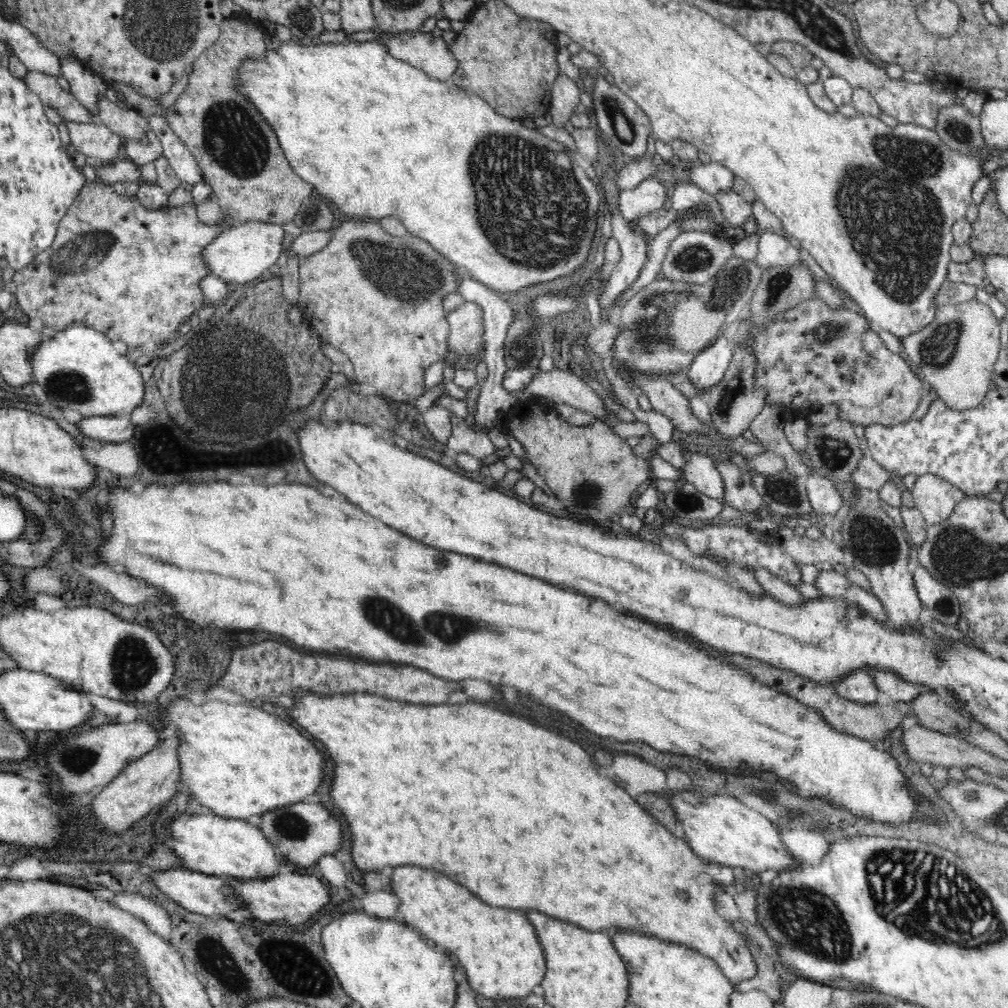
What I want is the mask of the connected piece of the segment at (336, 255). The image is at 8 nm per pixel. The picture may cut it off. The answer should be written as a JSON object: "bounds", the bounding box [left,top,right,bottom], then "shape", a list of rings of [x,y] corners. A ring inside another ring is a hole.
{"bounds":[298,221,458,405],"shape":[[[344,221],[341,226],[333,230],[330,236],[330,242],[326,244],[326,248],[319,249],[318,252],[308,256],[300,256],[298,266],[298,304],[304,322],[318,331],[318,334],[325,343],[331,344],[348,356],[355,370],[355,380],[364,386],[365,389],[375,394],[385,394],[385,396],[393,398],[397,404],[406,402],[414,405],[415,400],[425,392],[424,375],[426,368],[439,360],[443,360],[443,356],[446,356],[446,336],[448,336],[450,328],[447,325],[447,312],[444,311],[442,300],[444,300],[444,296],[448,296],[452,292],[458,293],[458,275],[454,271],[456,266],[446,259],[446,257],[440,255],[438,251],[435,251],[424,239],[414,237],[410,234],[406,237],[390,235],[380,223],[365,221]]]}

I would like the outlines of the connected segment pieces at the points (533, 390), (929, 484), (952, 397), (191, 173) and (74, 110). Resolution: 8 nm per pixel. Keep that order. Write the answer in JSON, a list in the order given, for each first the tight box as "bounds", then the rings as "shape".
[{"bounds":[515,369,610,422],"shape":[[[552,369],[540,371],[523,389],[515,393],[519,401],[543,396],[553,404],[568,404],[578,410],[592,413],[596,420],[607,422],[610,416],[598,393],[590,388],[578,372]]]},{"bounds":[911,475,966,525],"shape":[[[936,475],[918,476],[911,490],[915,508],[918,508],[927,525],[947,520],[957,503],[966,497],[965,492]]]},{"bounds":[902,298,1001,411],"shape":[[[976,298],[962,304],[944,304],[937,308],[934,319],[923,330],[909,334],[902,341],[903,356],[927,388],[933,388],[946,406],[956,411],[974,408],[990,391],[1001,348],[1001,320],[996,318],[989,305]]]},{"bounds":[148,116,203,185],"shape":[[[152,116],[148,119],[149,128],[156,133],[162,143],[163,155],[169,165],[175,170],[182,185],[196,185],[203,181],[202,169],[198,167],[196,159],[186,148],[186,143],[172,131],[166,118]]]},{"bounds":[22,71,97,124],"shape":[[[28,71],[22,79],[27,88],[40,97],[44,107],[56,109],[62,120],[80,124],[90,124],[97,120],[91,116],[89,110],[85,110],[81,103],[71,93],[62,89],[57,78],[37,71]]]}]

